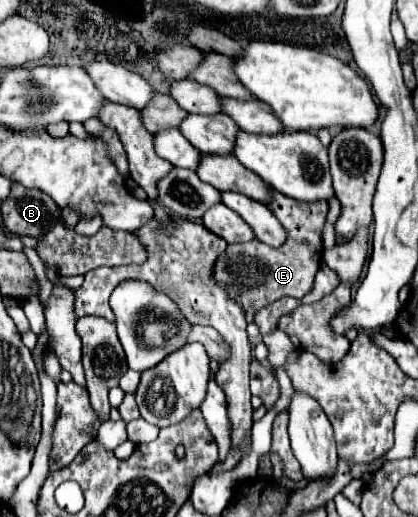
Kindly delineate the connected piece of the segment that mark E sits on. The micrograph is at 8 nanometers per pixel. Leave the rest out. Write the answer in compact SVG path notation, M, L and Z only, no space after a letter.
M273 190L273 198L269 202L269 208L275 212L275 216L281 224L289 226L289 242L285 242L281 248L269 248L267 244L263 244L259 240L251 240L247 244L229 244L227 250L215 260L215 266L213 266L213 276L215 276L217 286L223 288L229 294L229 298L239 302L243 312L247 312L247 310L257 312L283 296L303 298L311 290L315 274L321 266L321 258L319 258L319 248L323 252L321 230L325 224L325 216L329 212L329 204L327 202L295 202L293 198L287 198L283 194L275 194L275 190Z

